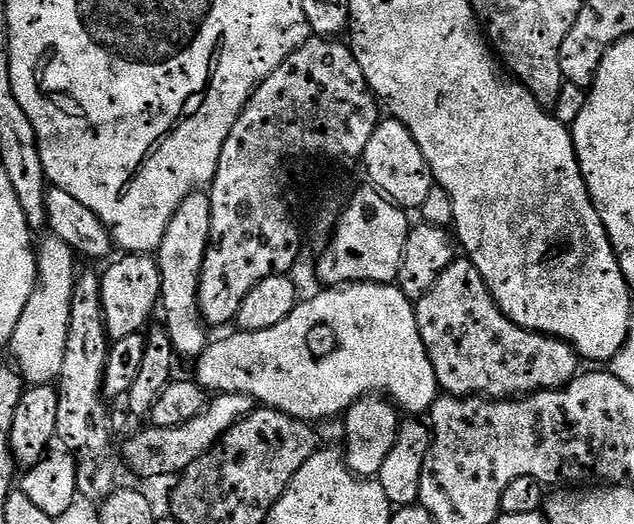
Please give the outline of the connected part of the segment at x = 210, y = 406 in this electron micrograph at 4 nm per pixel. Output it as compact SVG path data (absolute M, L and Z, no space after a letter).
M221 394L205 405L204 411L184 426L162 428L152 426L148 430L140 430L128 443L122 446L122 458L140 478L164 478L167 474L179 476L184 473L194 460L205 457L208 450L227 430L232 430L240 421L247 419L254 410L254 399L248 394Z

